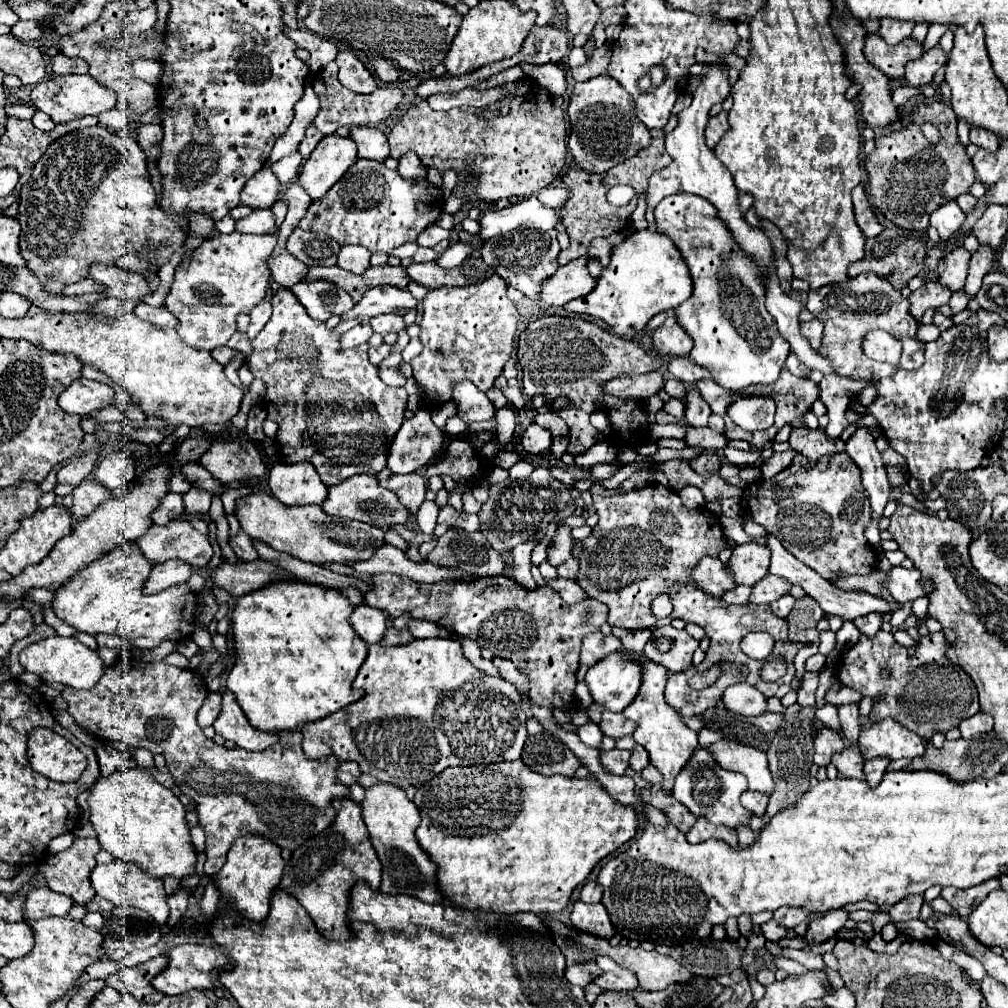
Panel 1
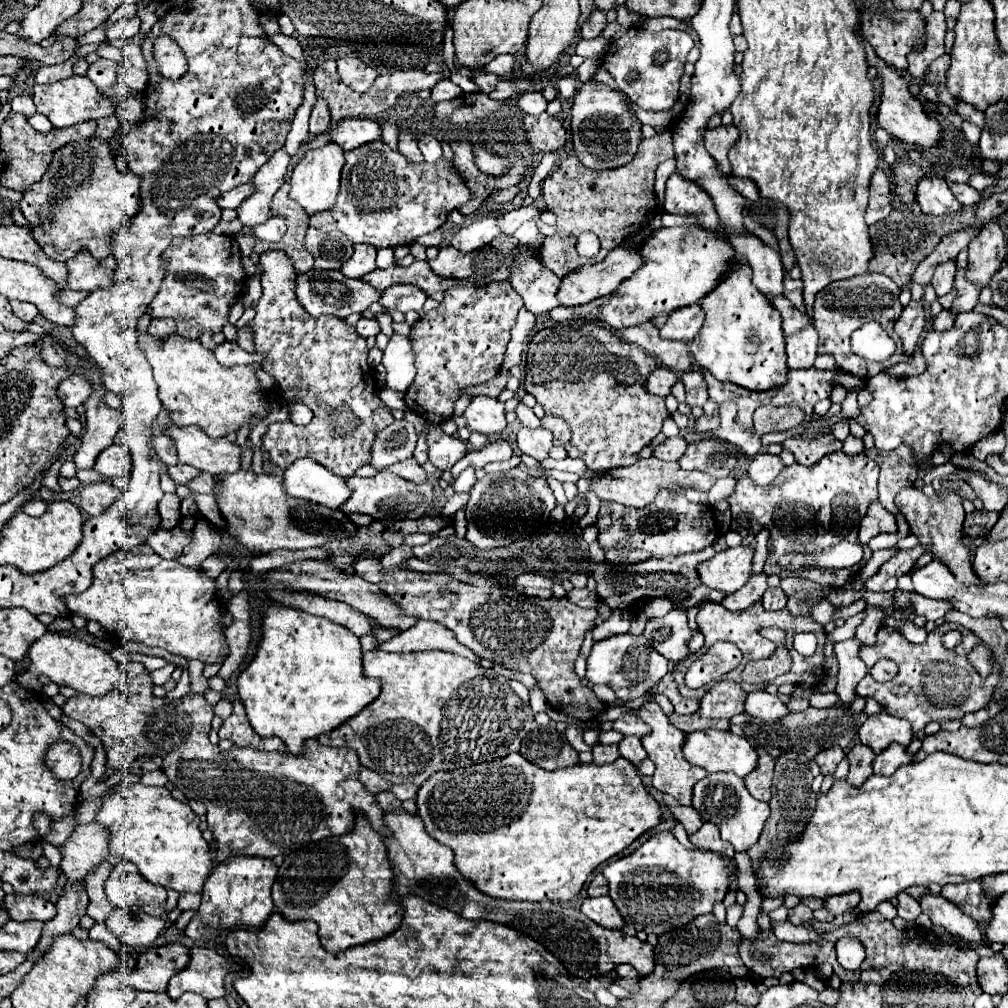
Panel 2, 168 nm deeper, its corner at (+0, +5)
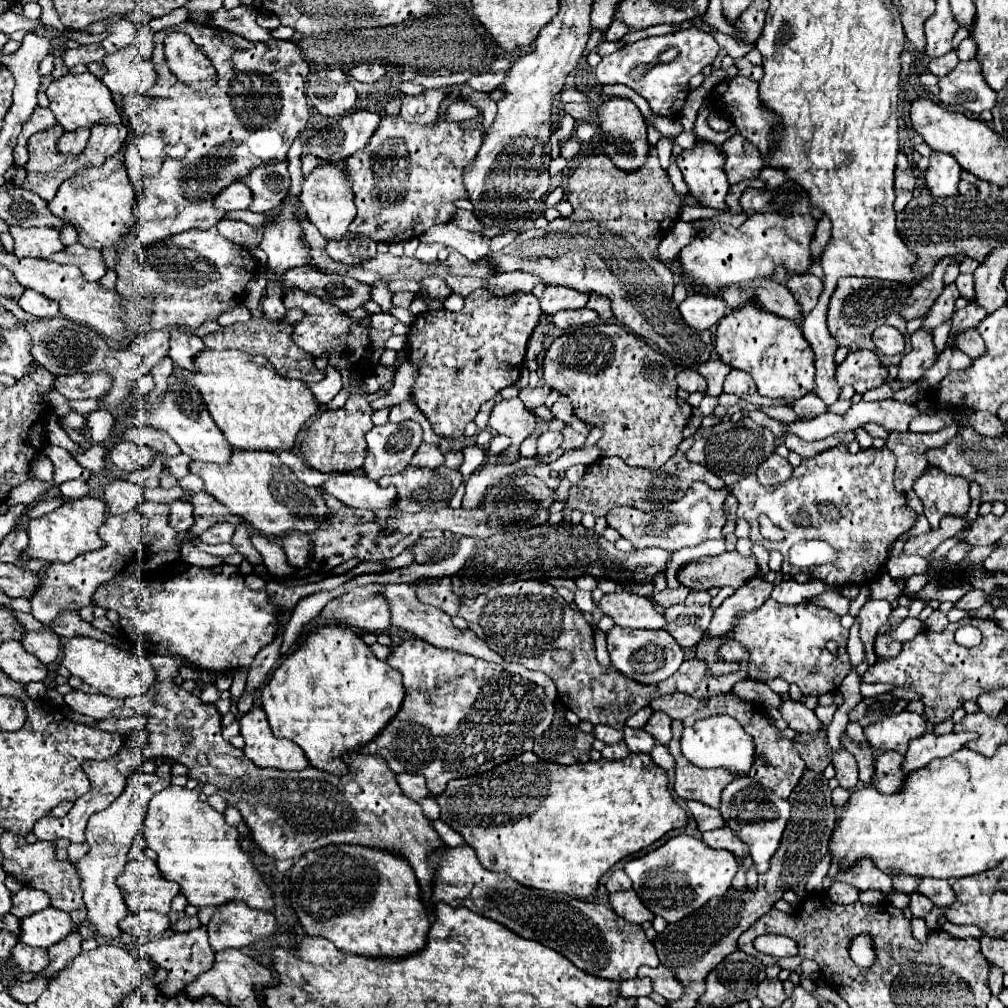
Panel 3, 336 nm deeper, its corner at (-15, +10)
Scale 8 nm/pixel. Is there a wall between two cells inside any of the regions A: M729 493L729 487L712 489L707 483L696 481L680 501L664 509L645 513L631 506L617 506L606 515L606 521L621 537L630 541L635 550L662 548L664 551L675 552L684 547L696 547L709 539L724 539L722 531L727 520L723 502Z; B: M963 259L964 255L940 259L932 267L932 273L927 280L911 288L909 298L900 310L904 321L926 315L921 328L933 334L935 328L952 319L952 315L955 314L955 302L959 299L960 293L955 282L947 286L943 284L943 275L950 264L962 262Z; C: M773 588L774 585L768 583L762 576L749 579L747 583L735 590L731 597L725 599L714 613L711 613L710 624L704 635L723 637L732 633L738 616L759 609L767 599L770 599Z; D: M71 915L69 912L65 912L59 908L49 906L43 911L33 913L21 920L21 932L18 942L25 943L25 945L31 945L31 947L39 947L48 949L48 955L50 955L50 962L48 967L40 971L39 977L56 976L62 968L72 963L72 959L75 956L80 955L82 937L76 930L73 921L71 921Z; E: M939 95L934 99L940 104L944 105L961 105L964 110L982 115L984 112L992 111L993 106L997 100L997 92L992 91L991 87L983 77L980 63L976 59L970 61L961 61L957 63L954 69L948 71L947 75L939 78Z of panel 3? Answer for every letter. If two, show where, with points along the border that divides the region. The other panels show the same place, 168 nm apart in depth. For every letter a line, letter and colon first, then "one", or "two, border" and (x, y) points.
A: one
B: two, border (945, 286), (928, 310), (927, 315)
C: one
D: two, border (75, 929), (61, 940), (47, 948)
E: one

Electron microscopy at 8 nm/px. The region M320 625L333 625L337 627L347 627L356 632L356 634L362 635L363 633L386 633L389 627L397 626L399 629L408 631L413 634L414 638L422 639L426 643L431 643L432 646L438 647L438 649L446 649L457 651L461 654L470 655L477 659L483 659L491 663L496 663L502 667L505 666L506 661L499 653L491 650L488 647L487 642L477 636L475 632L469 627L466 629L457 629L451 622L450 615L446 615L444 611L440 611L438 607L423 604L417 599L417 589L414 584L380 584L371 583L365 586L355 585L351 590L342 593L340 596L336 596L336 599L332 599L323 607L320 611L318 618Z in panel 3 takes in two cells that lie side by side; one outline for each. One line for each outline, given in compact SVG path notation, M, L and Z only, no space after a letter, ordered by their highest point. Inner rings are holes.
M371 583L365 586L355 585L351 590L336 596L320 611L318 622L320 625L333 625L347 627L362 635L363 633L386 633L391 623L391 610L389 602L384 598L384 584Z
M386 584L384 586L384 598L389 602L391 610L391 623L399 629L413 634L414 638L422 639L426 643L438 649L457 651L461 654L470 655L477 659L483 659L491 663L496 663L502 667L506 661L499 653L491 650L487 642L477 636L469 627L457 629L451 622L450 615L440 611L438 607L423 604L417 599L417 589L414 584Z

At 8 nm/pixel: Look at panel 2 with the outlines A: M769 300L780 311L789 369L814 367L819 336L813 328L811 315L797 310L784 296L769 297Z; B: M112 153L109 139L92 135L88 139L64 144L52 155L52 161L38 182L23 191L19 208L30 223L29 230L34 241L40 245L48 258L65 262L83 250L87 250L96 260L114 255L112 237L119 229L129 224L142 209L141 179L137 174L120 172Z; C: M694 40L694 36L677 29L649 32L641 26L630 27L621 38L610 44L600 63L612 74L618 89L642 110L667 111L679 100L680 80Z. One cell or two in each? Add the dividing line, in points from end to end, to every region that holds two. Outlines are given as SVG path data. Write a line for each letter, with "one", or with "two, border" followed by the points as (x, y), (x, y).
A: two, border (812, 325), (808, 325), (794, 334), (785, 336)
B: one
C: one

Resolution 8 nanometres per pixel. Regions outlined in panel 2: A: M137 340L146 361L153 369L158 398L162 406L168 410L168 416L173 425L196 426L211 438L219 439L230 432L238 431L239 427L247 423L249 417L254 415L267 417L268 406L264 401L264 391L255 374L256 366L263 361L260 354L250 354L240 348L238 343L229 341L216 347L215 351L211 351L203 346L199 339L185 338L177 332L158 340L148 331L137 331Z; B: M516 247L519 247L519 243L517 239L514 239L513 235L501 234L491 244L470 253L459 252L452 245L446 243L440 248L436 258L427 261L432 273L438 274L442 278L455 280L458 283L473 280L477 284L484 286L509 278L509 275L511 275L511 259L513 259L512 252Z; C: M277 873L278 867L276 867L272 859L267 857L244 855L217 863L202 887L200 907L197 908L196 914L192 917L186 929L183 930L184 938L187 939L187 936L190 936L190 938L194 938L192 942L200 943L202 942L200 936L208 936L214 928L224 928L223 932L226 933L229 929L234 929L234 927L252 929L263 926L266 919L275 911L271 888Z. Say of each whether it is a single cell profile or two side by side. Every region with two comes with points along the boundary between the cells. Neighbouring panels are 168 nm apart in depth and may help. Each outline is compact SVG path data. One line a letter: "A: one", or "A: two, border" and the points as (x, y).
A: two, border (215, 351), (215, 357), (224, 365), (253, 364), (255, 366)
B: one
C: one

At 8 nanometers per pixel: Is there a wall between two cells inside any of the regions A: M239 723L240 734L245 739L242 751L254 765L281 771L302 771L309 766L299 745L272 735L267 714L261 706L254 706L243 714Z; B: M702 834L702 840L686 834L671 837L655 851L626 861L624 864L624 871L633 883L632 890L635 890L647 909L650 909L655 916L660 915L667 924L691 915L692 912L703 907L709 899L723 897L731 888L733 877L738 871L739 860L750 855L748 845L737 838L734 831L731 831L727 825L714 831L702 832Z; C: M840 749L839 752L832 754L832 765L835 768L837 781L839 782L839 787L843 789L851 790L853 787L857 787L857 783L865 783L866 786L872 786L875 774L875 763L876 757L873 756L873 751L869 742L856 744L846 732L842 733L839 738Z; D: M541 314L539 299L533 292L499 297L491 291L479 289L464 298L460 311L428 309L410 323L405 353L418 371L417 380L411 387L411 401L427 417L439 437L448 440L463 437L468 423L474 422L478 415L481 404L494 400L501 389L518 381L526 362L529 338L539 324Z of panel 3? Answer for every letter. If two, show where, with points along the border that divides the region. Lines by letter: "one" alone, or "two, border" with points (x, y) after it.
A: one
B: two, border (701, 840), (714, 848), (728, 850), (738, 860)
C: two, border (842, 748), (854, 758), (859, 780)
D: one

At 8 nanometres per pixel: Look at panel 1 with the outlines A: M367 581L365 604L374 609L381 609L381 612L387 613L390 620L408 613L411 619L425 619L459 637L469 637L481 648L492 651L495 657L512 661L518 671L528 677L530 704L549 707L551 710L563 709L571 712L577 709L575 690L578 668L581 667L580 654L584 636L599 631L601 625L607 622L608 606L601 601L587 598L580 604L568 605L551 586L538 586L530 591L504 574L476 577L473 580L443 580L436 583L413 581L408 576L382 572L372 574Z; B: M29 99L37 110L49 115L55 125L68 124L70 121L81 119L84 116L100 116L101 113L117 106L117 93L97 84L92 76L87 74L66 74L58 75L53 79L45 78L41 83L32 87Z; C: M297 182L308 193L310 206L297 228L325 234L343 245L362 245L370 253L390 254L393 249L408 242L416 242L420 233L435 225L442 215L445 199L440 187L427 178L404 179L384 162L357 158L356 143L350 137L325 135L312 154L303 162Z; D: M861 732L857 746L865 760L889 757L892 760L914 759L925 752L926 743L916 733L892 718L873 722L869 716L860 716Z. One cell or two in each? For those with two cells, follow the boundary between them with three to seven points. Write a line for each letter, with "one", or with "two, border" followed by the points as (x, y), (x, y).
A: one
B: one
C: two, border (357, 158), (320, 200), (311, 202)
D: one

